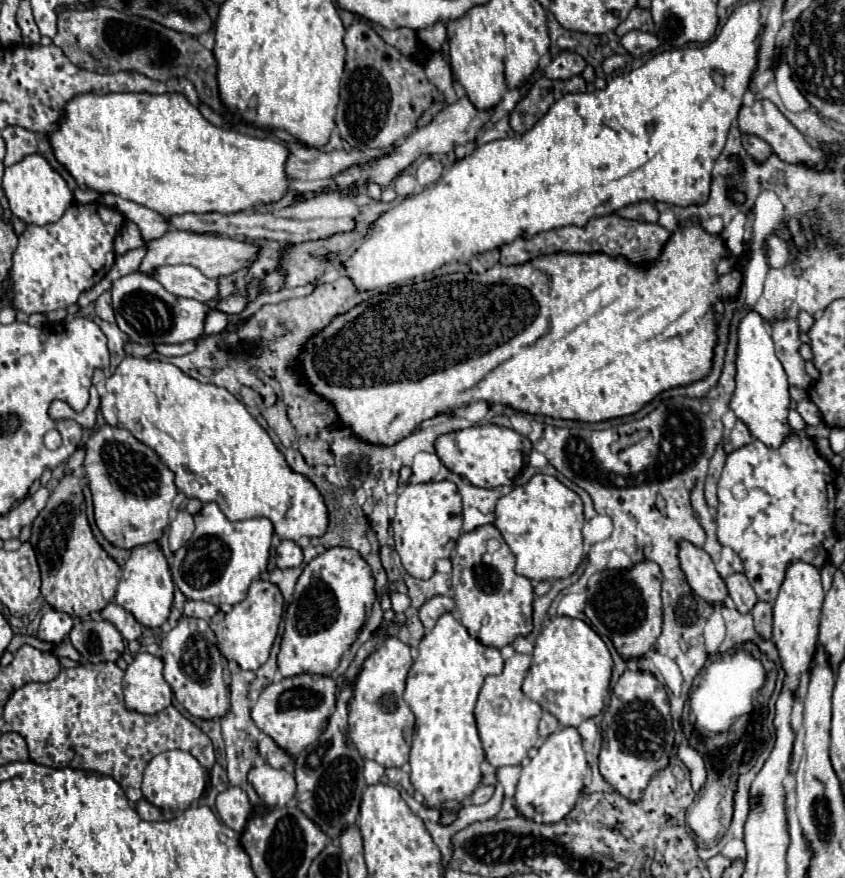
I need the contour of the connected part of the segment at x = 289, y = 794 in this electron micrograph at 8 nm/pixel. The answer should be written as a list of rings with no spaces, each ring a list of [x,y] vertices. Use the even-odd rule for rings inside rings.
[[[268,764],[252,768],[248,772],[248,782],[254,786],[260,800],[268,806],[286,806],[296,792],[292,774],[286,770],[276,770]]]

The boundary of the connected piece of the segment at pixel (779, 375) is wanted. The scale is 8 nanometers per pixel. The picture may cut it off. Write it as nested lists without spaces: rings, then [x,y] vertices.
[[[750,310],[738,324],[738,354],[736,354],[736,390],[730,400],[734,414],[748,426],[750,434],[768,448],[778,448],[790,434],[788,426],[788,378],[774,354],[774,342],[766,330],[764,318]]]

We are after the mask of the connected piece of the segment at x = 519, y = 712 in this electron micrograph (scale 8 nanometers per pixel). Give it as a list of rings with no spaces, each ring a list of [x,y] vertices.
[[[514,654],[512,658],[506,660],[502,674],[486,678],[478,694],[478,704],[474,710],[478,734],[482,740],[486,760],[494,768],[522,764],[524,758],[528,756],[528,750],[538,740],[538,720],[542,716],[542,708],[522,692],[522,682],[528,674],[530,662],[532,658],[528,654]]]

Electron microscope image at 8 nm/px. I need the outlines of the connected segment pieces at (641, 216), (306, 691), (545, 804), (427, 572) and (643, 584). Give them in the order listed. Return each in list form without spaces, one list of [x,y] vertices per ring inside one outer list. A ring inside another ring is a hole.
[[[638,202],[638,204],[632,204],[632,206],[626,206],[618,212],[622,218],[630,218],[630,220],[638,220],[638,222],[652,222],[656,224],[658,222],[658,210],[654,208],[654,204],[650,202]]]
[[[296,674],[290,678],[282,678],[276,684],[270,684],[260,694],[252,710],[252,720],[256,726],[266,732],[276,744],[290,754],[298,754],[308,744],[312,744],[328,724],[328,718],[336,706],[336,682],[330,676],[322,674]]]
[[[572,726],[556,730],[556,734],[550,734],[544,740],[544,744],[538,748],[538,754],[530,760],[530,764],[522,766],[520,782],[514,794],[516,808],[522,812],[522,816],[534,822],[550,824],[562,820],[576,804],[580,790],[584,786],[586,772],[588,772],[588,762],[578,730]]]
[[[442,480],[442,482],[424,482],[424,484],[408,484],[404,492],[398,496],[396,502],[396,516],[392,520],[392,536],[394,536],[394,548],[400,554],[402,566],[406,572],[414,578],[430,578],[436,572],[436,560],[450,558],[456,546],[456,540],[462,534],[462,500],[460,492],[456,490],[454,482]]]
[[[642,560],[634,564],[632,570],[606,570],[588,584],[588,602],[584,614],[596,632],[602,632],[612,640],[616,652],[624,660],[646,654],[662,632],[660,578],[660,568],[650,560]]]

